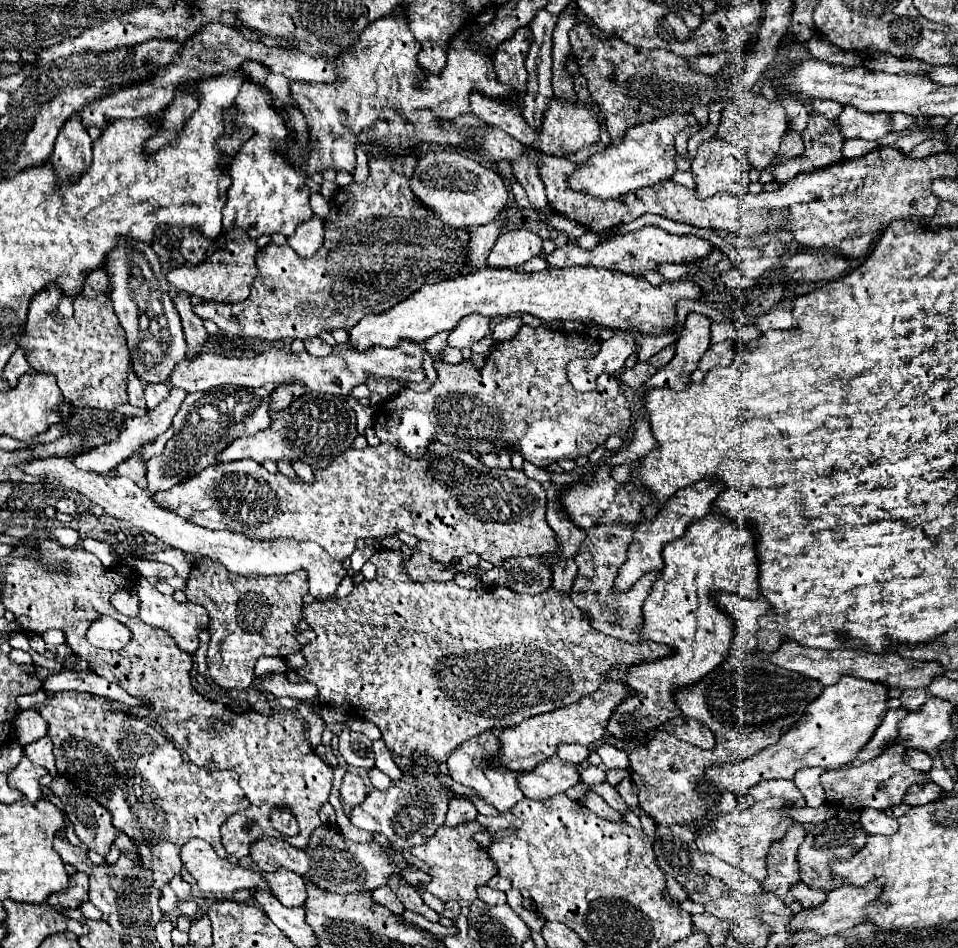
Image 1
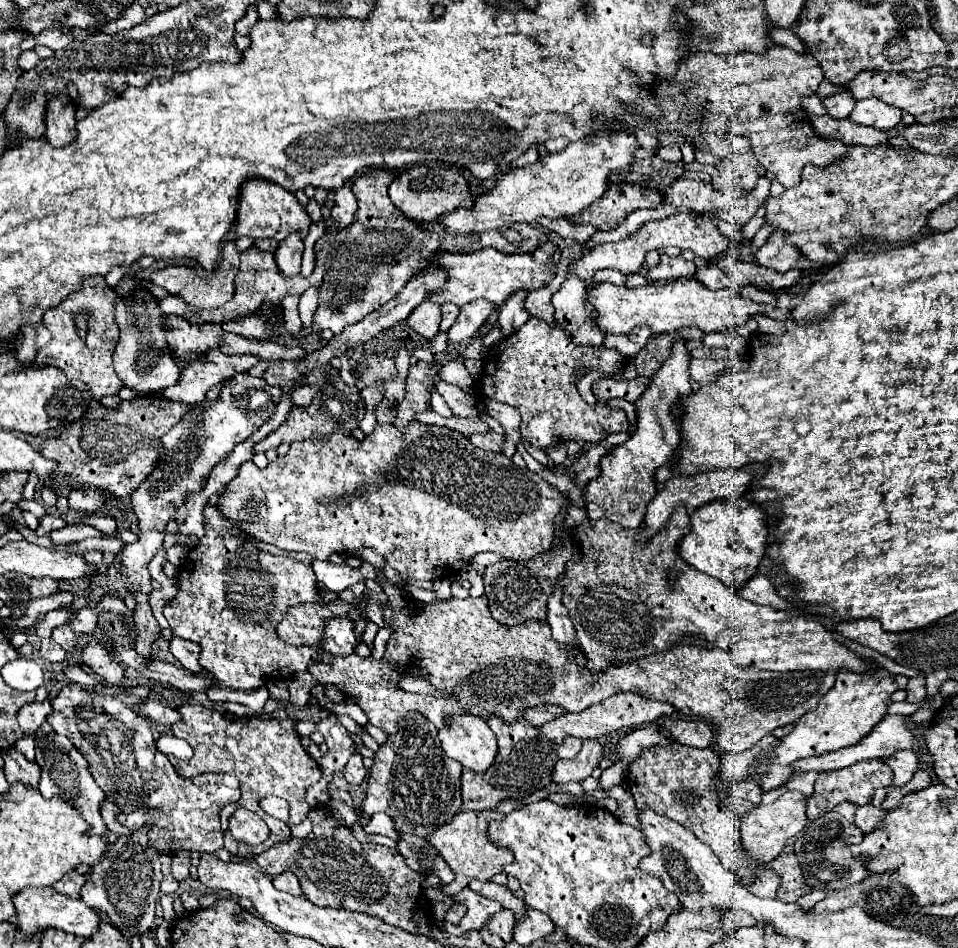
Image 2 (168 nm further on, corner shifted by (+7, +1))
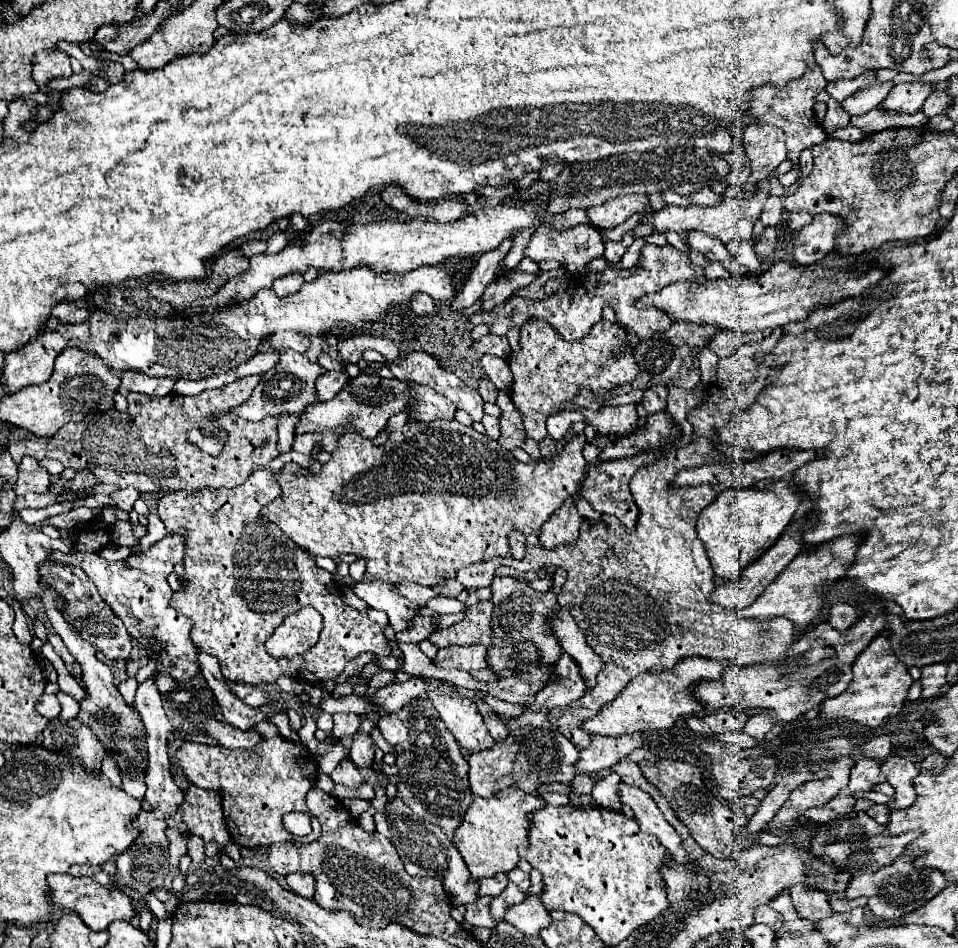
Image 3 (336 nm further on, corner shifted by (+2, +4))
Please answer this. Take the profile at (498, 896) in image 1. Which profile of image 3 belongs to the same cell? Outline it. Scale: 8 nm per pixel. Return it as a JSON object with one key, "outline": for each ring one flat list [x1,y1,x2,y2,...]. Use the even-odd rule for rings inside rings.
{"outline":[[501,872,491,878,483,878,483,880,479,880,479,896,495,898,505,890,505,886,507,886,507,876]]}

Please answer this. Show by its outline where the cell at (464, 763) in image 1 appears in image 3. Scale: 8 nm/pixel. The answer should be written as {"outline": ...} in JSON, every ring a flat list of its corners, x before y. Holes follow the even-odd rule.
{"outline":[[429,692,429,698,463,752,475,754,495,744,475,702,437,692]]}

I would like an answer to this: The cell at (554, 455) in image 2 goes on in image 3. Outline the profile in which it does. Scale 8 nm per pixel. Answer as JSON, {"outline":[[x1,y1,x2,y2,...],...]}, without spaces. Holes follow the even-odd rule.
{"outline":[[569,410,551,415,546,422,548,434,552,439,561,442,567,436,567,432,569,432,574,422,578,420,583,421,584,416,579,412]]}

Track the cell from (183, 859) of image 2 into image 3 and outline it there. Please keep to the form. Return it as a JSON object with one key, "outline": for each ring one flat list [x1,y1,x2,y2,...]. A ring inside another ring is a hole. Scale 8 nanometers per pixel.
{"outline":[[197,836,187,838,187,856,195,864,201,864,205,860,205,844,201,842,201,838,197,838]]}

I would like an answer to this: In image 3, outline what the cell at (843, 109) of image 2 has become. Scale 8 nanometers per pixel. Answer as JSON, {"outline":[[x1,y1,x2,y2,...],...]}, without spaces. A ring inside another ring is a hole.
{"outline":[[883,82,883,84,877,84,877,86,867,86,865,90,859,90,857,94,851,94,849,98,845,98,841,102,843,110,847,110,849,114,865,114,869,110,873,110,881,98,885,98,885,94,889,94,889,90,893,88,891,82]]}

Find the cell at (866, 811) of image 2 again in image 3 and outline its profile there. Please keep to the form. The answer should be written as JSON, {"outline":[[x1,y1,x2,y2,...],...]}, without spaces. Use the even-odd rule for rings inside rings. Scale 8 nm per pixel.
{"outline":[[875,804,875,806,871,806,865,814,867,814,867,816,871,816,873,820,877,820,879,824,885,824,885,822,889,820,891,810,889,810,887,806,883,806,883,804]]}

